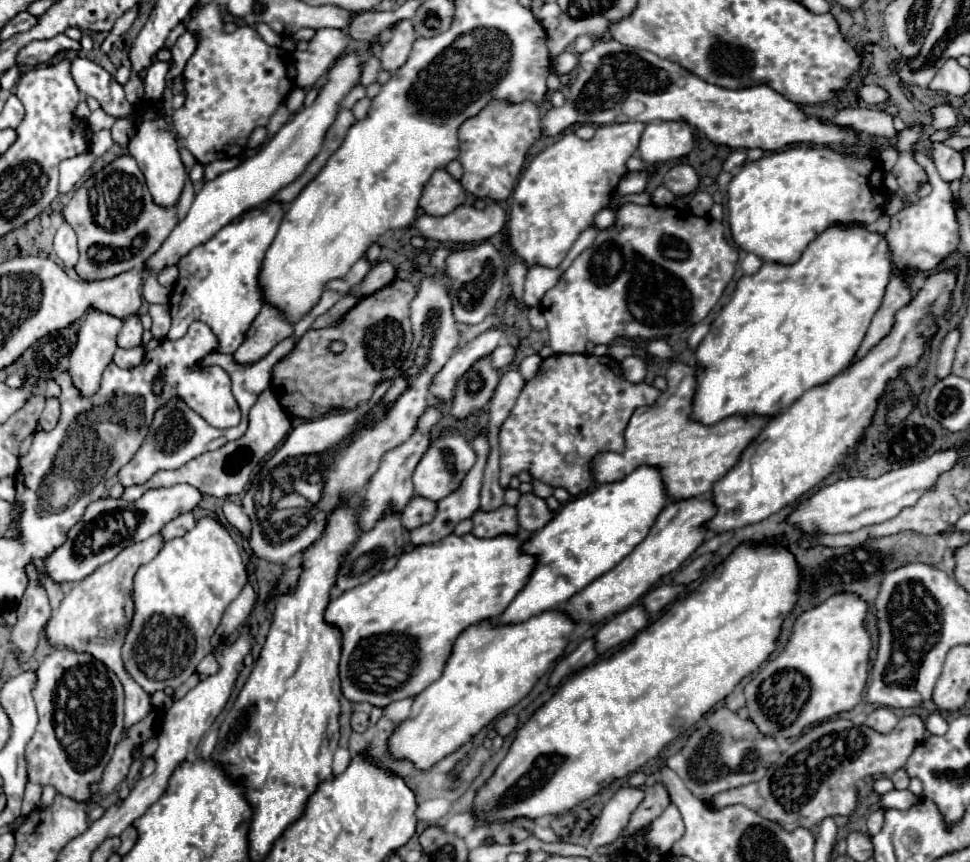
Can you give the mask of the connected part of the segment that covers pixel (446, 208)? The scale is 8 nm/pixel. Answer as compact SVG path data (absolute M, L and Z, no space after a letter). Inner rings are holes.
M436 170L424 186L420 208L430 216L446 216L456 206L464 204L466 190L446 170Z

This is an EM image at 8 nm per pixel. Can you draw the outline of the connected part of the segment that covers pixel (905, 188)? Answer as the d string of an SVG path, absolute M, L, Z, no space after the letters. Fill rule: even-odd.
M912 126L900 134L900 142L898 142L900 160L890 170L890 174L896 176L900 192L904 196L914 196L920 190L920 186L928 182L926 172L922 170L922 166L918 166L918 162L912 156L912 144L914 144L912 136L916 138L918 136L916 132L922 132L922 126Z

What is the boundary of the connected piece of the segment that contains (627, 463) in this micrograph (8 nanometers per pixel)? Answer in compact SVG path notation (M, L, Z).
M672 364L666 380L670 382L670 390L666 390L656 404L648 408L638 408L634 410L630 422L626 424L624 430L624 452L606 452L606 454L596 454L594 456L594 482L596 484L606 484L606 482L618 482L638 466L654 466L662 474L664 490L670 500L686 500L686 498L702 498L708 496L712 490L712 484L720 480L740 458L744 448L758 436L758 432L764 428L768 418L762 416L730 416L726 420L720 420L714 426L704 426L700 422L690 420L690 410L692 410L692 396L696 390L696 370L686 364Z

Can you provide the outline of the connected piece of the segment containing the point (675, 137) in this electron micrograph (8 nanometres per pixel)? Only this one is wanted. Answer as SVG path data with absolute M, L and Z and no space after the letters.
M652 122L640 138L640 158L646 164L678 160L694 148L694 132L688 122Z

